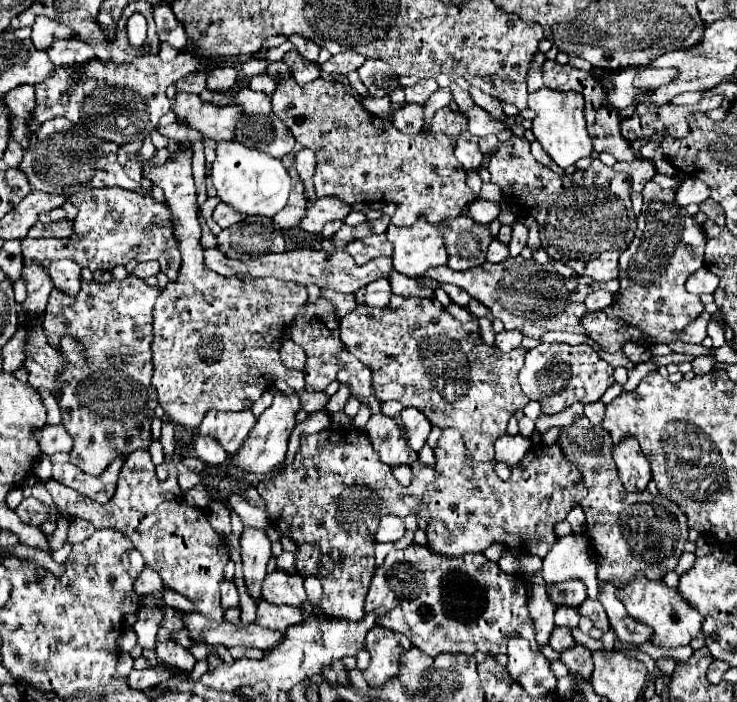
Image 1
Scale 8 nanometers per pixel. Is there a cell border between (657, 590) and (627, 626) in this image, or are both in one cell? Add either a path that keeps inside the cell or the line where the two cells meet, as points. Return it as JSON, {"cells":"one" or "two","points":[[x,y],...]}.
{"cells":"two","points":[[616,588],[616,596],[623,602],[630,616],[636,617],[639,621],[642,621],[642,624],[653,628],[654,635],[650,641]]}

